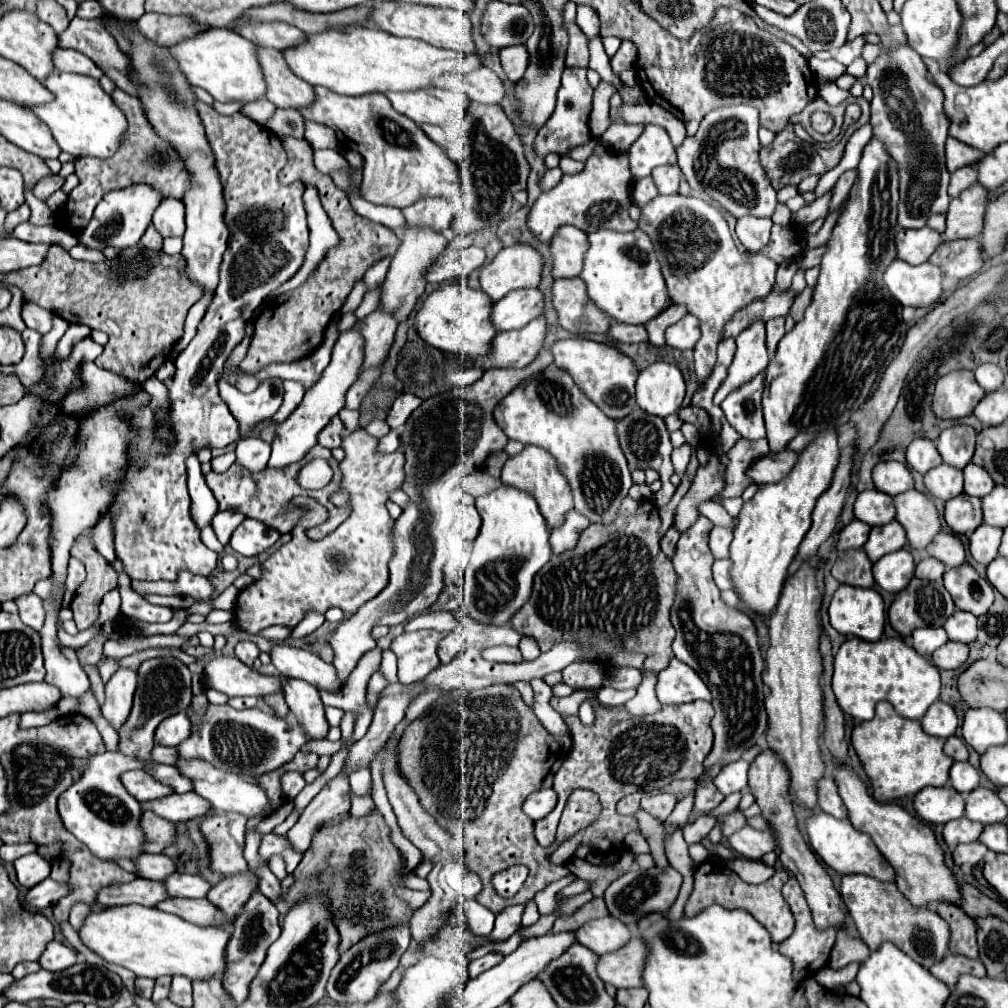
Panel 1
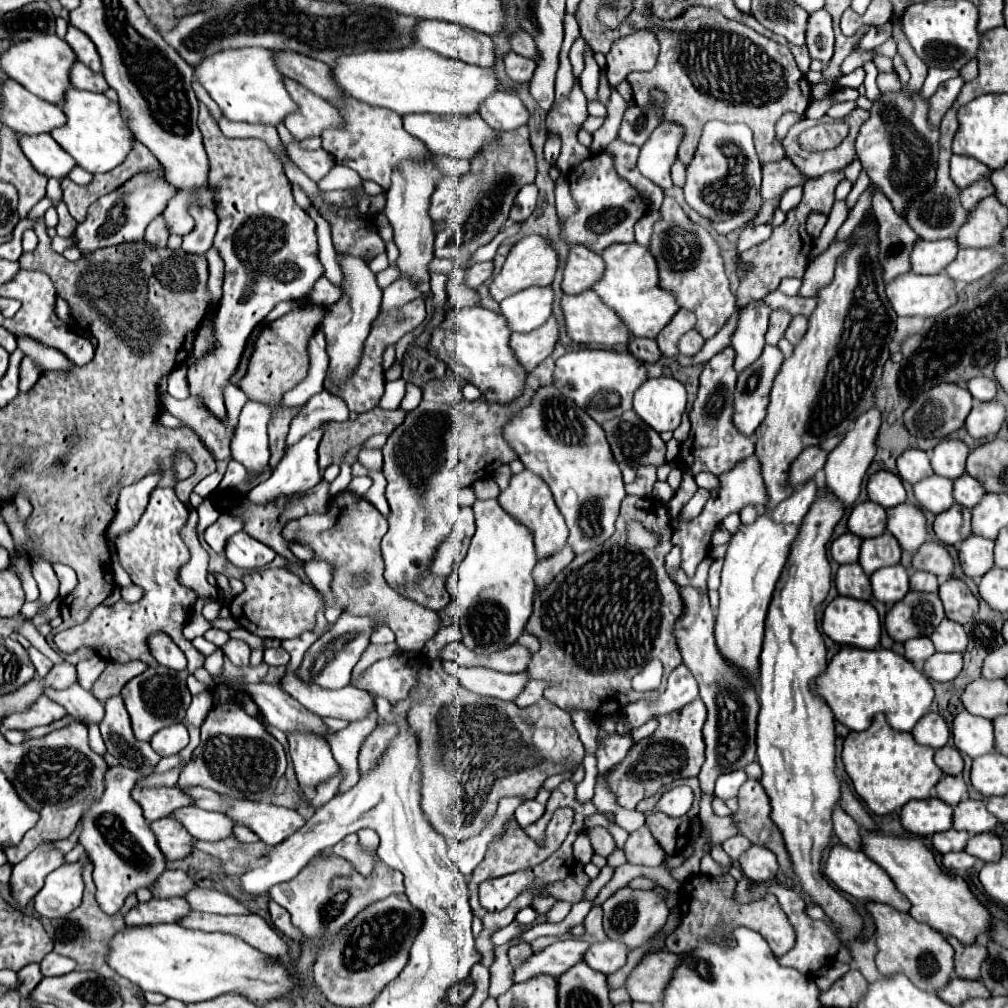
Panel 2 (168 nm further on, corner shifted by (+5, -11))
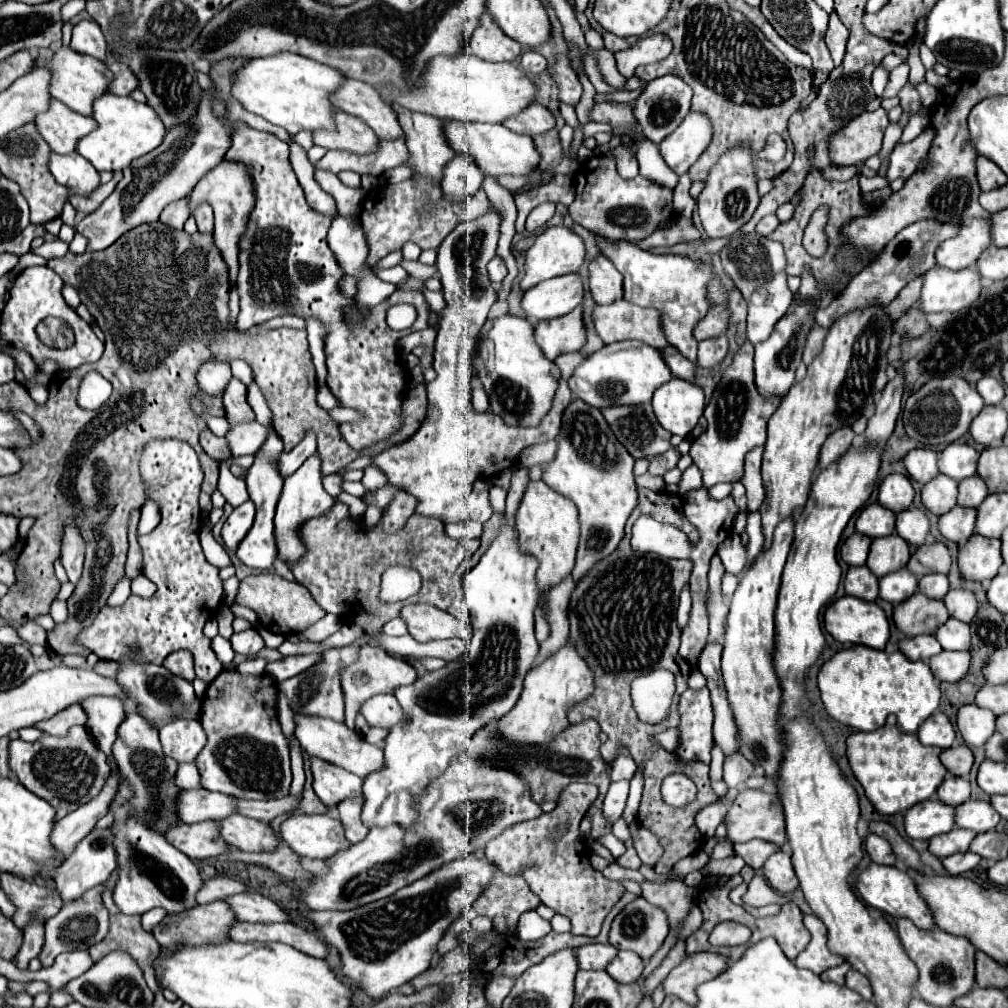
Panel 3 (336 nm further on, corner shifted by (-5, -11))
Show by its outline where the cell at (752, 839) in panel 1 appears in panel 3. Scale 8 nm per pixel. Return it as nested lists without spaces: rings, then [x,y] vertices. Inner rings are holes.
[[[778,851],[764,865],[764,877],[772,889],[780,893],[794,893],[798,889],[798,877],[792,867],[792,855]]]

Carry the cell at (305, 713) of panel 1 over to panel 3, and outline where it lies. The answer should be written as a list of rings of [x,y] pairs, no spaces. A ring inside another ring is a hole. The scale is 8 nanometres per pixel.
[[[312,757],[312,775],[314,791],[326,807],[336,807],[340,801],[350,797],[362,797],[364,781],[346,769]]]

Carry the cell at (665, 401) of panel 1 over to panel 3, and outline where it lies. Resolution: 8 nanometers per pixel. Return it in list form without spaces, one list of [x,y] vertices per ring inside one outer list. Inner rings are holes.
[[[672,377],[654,391],[652,407],[666,431],[686,437],[704,413],[704,393],[696,383]]]

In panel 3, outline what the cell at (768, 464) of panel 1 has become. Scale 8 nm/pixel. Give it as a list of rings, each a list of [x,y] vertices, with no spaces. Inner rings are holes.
[[[840,427],[838,431],[830,433],[828,439],[824,441],[824,447],[822,447],[822,453],[820,453],[820,463],[818,463],[818,467],[822,469],[822,467],[834,463],[834,461],[852,445],[854,437],[856,437],[856,435],[854,435],[852,427]]]

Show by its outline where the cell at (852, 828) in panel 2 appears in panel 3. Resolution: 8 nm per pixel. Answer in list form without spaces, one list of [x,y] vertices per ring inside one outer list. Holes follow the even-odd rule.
[[[868,835],[866,837],[866,851],[870,855],[870,859],[874,863],[882,863],[882,865],[896,865],[896,855],[890,847],[890,843],[878,835]]]

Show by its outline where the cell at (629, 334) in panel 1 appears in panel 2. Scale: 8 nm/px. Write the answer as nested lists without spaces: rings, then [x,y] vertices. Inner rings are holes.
[[[632,337],[626,345],[626,349],[640,361],[646,363],[654,363],[660,359],[660,349],[656,345],[654,339],[640,339],[640,337]]]

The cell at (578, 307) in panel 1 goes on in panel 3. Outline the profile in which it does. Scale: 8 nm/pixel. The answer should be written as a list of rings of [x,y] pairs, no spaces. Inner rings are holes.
[[[620,299],[610,305],[596,305],[592,317],[604,345],[624,339],[638,339],[660,351],[670,345],[662,335],[662,323],[654,309],[644,309]]]

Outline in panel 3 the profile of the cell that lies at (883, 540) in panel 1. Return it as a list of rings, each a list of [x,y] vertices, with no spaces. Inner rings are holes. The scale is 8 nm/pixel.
[[[892,533],[888,537],[878,537],[872,541],[866,567],[870,567],[870,571],[876,577],[884,577],[892,571],[906,567],[908,559],[910,559],[908,543],[900,535]]]

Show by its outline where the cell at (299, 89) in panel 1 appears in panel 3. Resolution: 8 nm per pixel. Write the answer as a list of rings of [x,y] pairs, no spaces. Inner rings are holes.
[[[344,111],[336,113],[336,131],[314,131],[314,143],[326,149],[370,155],[378,151],[376,133],[358,117]]]

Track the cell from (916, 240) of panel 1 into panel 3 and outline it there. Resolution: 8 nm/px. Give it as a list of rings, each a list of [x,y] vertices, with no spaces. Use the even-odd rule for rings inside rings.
[[[990,217],[974,219],[964,227],[956,237],[940,243],[936,251],[936,261],[946,269],[964,269],[972,267],[978,261],[978,255],[990,245]]]

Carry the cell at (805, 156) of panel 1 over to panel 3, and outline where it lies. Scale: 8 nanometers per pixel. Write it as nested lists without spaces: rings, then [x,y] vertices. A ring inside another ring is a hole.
[[[880,107],[876,111],[866,111],[852,119],[844,129],[832,135],[830,157],[832,163],[842,165],[860,165],[872,155],[878,155],[882,149],[884,131],[888,127],[888,115]]]

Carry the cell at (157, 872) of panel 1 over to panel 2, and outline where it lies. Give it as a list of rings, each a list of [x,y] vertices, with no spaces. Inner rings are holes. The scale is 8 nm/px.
[[[164,871],[160,879],[150,887],[154,897],[184,897],[190,889],[194,889],[194,881],[184,871]]]

